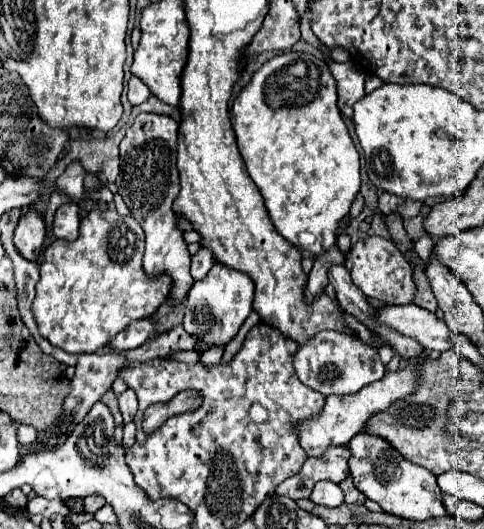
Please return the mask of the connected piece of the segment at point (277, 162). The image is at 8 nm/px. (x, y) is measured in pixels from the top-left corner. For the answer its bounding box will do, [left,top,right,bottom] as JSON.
[230,52,360,256]

